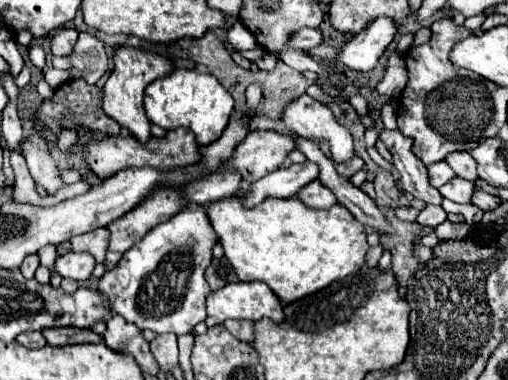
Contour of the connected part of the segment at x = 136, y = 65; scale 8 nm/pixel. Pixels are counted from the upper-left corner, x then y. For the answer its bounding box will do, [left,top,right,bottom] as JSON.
[102,47,174,143]

